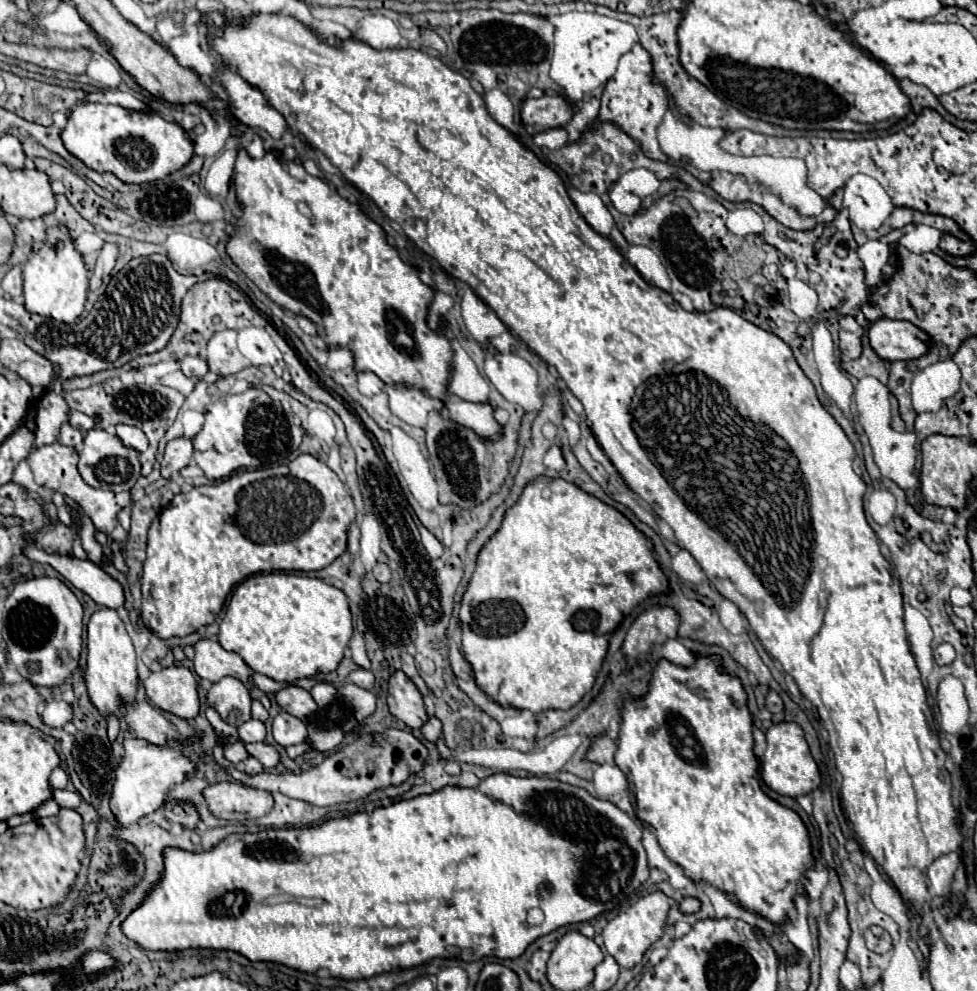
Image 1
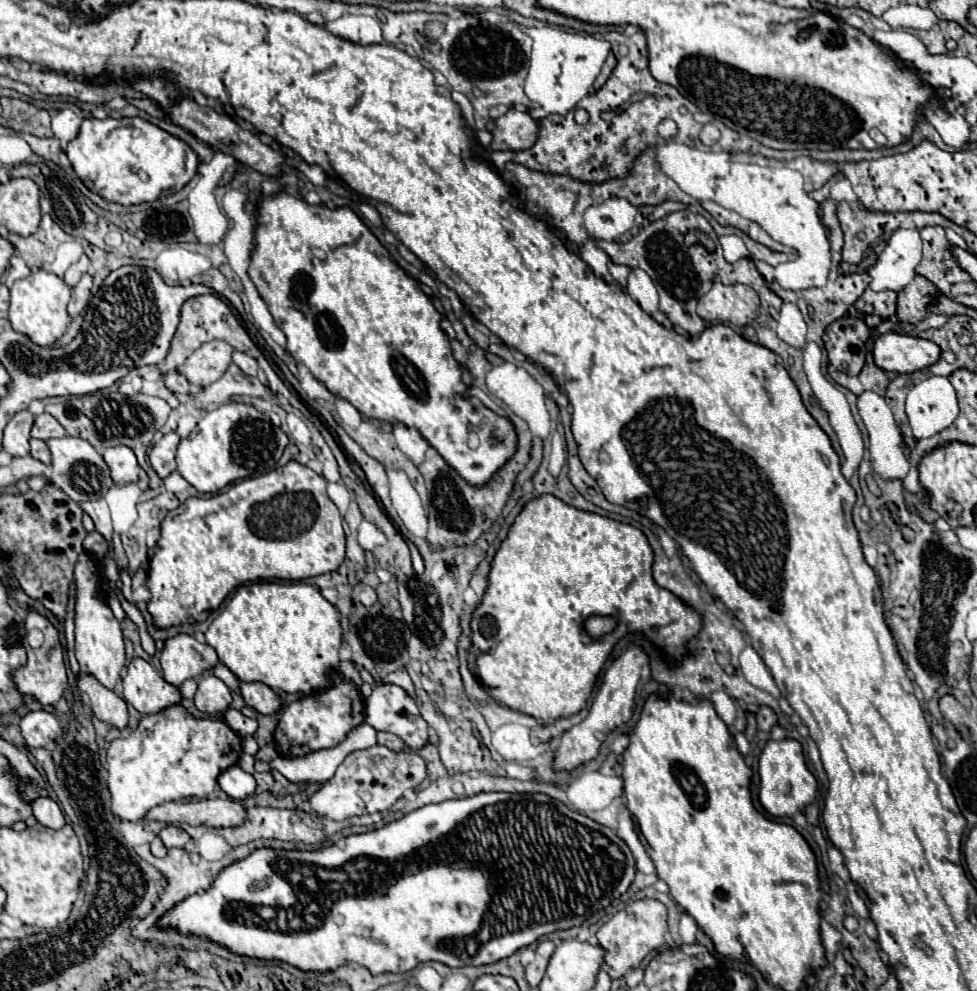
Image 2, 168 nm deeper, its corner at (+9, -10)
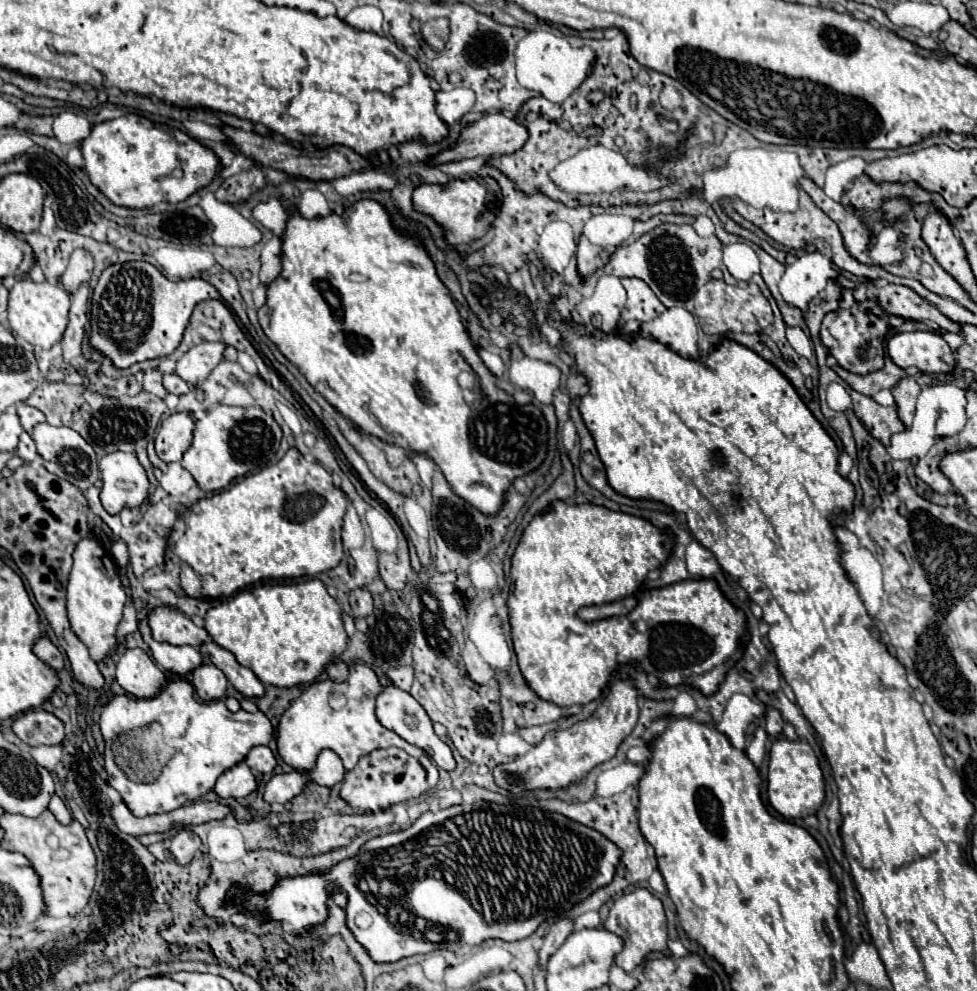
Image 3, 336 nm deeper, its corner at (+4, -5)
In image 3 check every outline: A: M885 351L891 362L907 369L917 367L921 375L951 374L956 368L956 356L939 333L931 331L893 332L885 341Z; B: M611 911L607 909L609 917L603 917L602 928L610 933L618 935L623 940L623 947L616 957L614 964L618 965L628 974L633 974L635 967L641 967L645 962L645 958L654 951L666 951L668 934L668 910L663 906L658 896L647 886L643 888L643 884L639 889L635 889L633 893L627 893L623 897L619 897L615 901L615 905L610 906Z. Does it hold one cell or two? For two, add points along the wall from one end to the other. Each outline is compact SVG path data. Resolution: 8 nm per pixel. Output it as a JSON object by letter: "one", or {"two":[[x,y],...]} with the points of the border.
{"A":"one","B":"one"}

